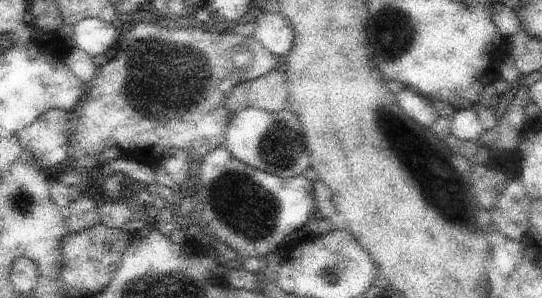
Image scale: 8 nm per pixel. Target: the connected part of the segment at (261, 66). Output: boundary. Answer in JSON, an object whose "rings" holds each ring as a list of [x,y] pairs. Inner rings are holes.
{"rings":[[[157,20],[157,25],[153,23],[137,23],[133,29],[129,31],[121,31],[121,37],[117,39],[117,45],[110,55],[115,55],[107,65],[99,69],[99,75],[97,79],[91,84],[93,89],[87,91],[85,95],[85,103],[81,107],[80,111],[83,111],[80,115],[83,115],[79,121],[77,121],[77,131],[75,131],[75,143],[81,146],[81,149],[88,155],[95,155],[98,158],[101,156],[105,147],[117,146],[122,152],[123,159],[132,159],[135,162],[141,162],[151,166],[155,169],[161,166],[161,157],[164,156],[168,148],[182,148],[185,151],[190,151],[195,160],[203,160],[211,151],[225,146],[226,132],[228,129],[229,119],[231,115],[228,111],[227,99],[231,94],[231,91],[235,88],[235,85],[240,84],[246,80],[255,80],[260,76],[270,73],[272,70],[285,67],[283,59],[277,58],[273,53],[270,53],[254,36],[243,37],[243,35],[235,34],[231,30],[223,31],[205,31],[205,29],[199,29],[199,27],[182,28],[182,29],[170,29],[169,27],[161,27]],[[237,47],[247,47],[253,51],[253,59],[251,65],[243,71],[239,69],[235,63],[233,63],[233,53],[237,51]]]}

